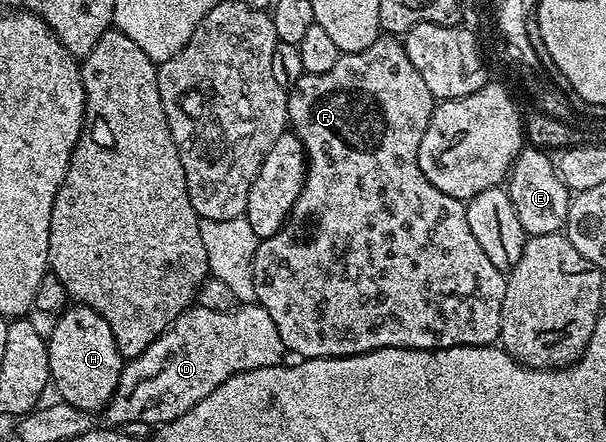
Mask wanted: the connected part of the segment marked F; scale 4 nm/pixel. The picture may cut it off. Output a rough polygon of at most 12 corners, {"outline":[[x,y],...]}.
{"outline":[[401,39],[288,92],[254,300],[298,358],[484,348],[506,276]]}

